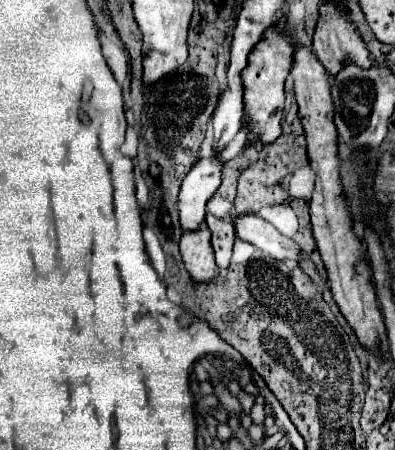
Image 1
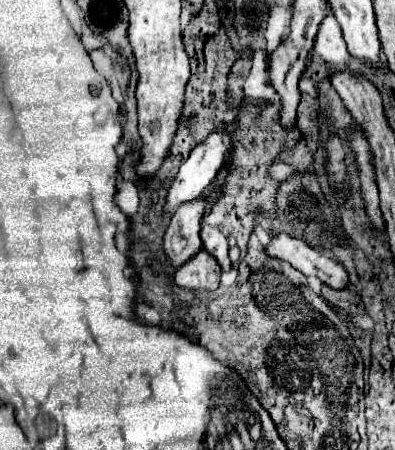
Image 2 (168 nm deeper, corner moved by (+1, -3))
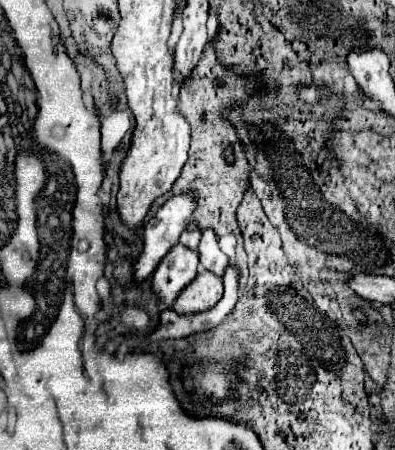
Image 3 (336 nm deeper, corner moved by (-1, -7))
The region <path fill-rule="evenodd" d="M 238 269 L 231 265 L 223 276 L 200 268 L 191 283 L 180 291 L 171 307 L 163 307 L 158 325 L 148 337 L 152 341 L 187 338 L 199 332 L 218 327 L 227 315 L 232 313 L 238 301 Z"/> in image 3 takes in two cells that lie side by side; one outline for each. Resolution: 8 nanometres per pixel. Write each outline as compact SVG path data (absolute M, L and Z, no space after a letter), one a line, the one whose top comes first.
M233 265L229 266L229 268L225 270L225 274L222 276L224 292L221 300L211 307L211 309L207 309L207 311L182 314L173 310L172 307L163 307L162 313L160 313L158 325L156 325L154 331L148 335L150 340L158 341L187 338L190 335L198 334L199 332L207 332L218 327L220 323L223 322L223 319L232 313L233 308L235 308L235 304L237 304L239 275L238 269L236 269Z
M201 267L191 283L180 291L171 307L182 314L207 311L221 300L223 292L222 276Z

